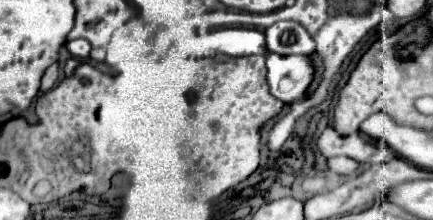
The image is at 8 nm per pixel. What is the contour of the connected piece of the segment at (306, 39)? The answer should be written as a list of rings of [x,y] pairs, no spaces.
[[[284,20],[266,28],[266,48],[276,54],[306,54],[314,52],[312,36],[298,22]]]

